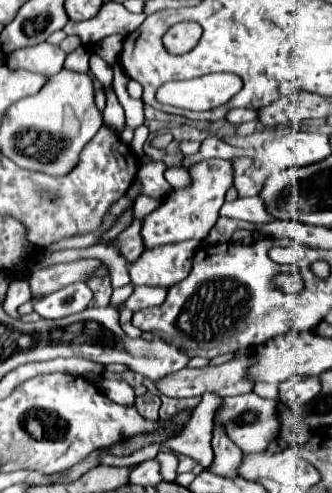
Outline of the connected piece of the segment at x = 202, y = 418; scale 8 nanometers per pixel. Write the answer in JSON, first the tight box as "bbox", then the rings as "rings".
{"bbox":[166,394,222,466],"rings":[[[204,394],[202,402],[194,410],[194,418],[190,418],[184,430],[176,438],[166,442],[166,446],[176,450],[178,454],[194,458],[202,466],[208,466],[212,462],[212,446],[210,446],[212,418],[220,404],[222,404],[220,394]]]}

